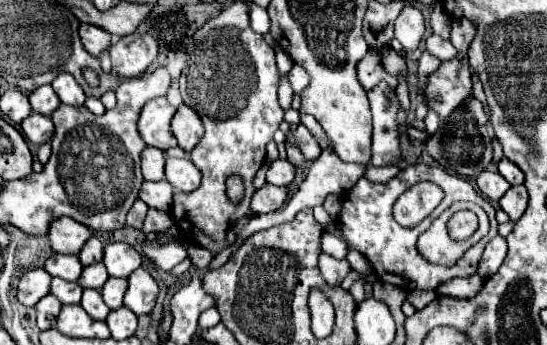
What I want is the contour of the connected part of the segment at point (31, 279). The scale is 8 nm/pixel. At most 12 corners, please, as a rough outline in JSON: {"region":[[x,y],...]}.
{"region":[[43,268],[27,270],[17,298],[35,306],[49,294],[51,276]]}

